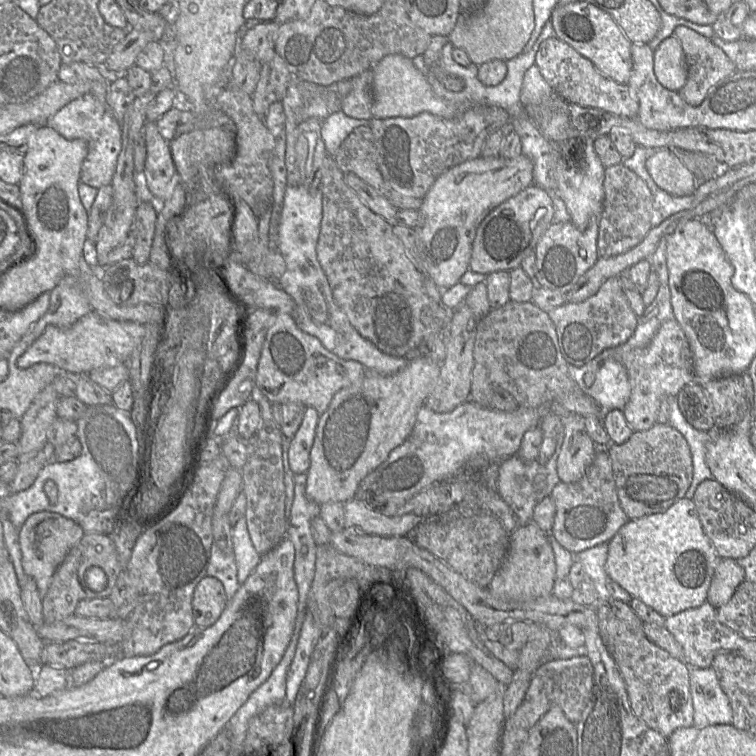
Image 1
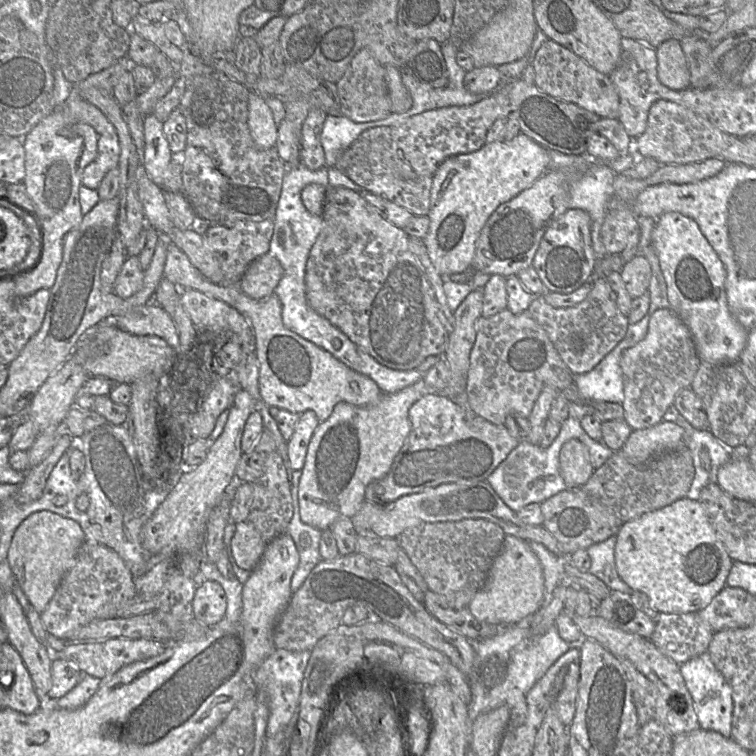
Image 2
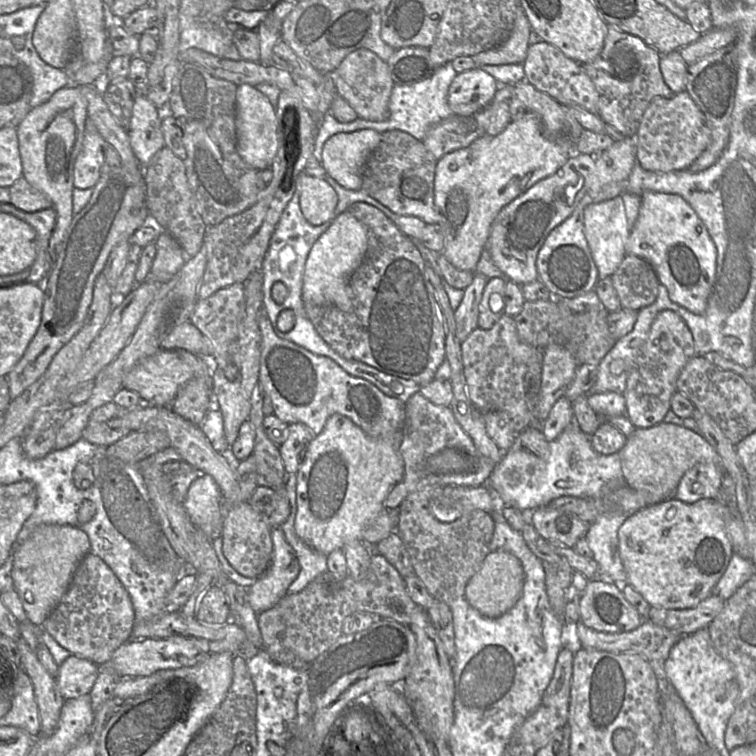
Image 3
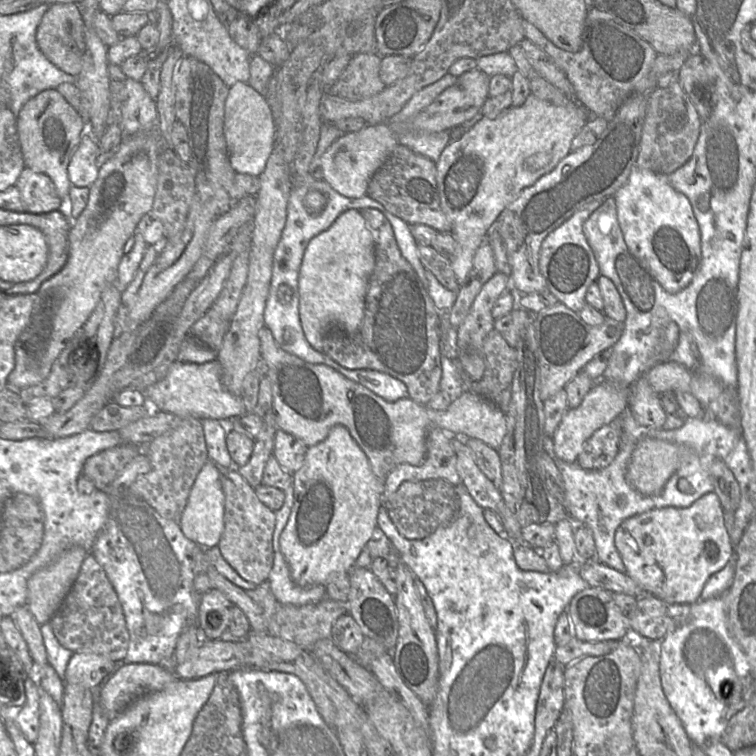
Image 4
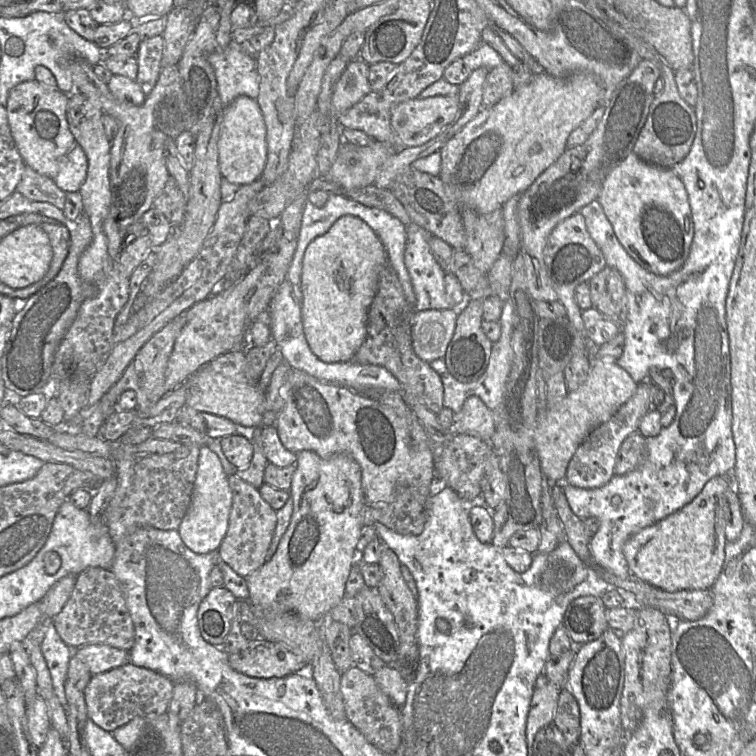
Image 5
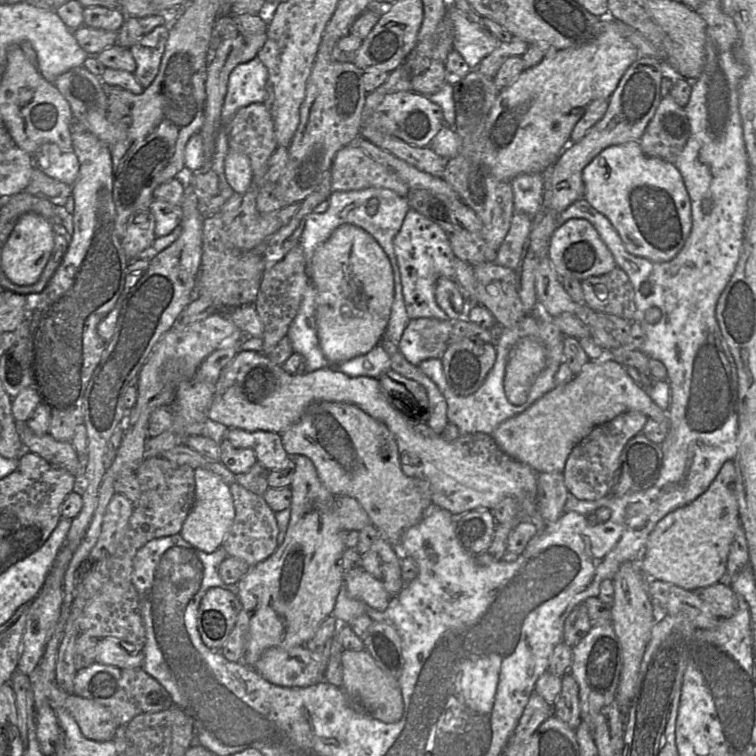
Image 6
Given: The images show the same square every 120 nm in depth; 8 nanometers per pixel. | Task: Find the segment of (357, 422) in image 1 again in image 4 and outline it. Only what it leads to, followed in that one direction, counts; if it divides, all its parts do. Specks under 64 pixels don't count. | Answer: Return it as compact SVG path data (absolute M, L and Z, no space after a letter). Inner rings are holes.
M334 425L320 443L308 447L302 466L293 474L294 505L280 536L280 550L288 564L292 580L299 586L318 585L329 581L337 572L349 572L365 549L382 506L385 482L372 471L369 460L349 430Z

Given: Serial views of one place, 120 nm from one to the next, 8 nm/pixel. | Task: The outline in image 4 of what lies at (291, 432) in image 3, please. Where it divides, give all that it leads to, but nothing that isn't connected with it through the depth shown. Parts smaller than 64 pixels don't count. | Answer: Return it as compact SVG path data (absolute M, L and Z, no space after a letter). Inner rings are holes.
M278 429L274 436L273 455L291 474L302 466L307 448L302 440L285 431Z

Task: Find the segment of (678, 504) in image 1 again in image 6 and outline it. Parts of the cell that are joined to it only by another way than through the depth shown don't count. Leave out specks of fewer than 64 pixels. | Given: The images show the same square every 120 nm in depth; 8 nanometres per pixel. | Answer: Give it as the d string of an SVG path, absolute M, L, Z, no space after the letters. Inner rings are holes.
M727 460L704 493L656 524L638 560L647 578L686 590L698 590L724 581L730 546L741 525L735 481L734 461Z

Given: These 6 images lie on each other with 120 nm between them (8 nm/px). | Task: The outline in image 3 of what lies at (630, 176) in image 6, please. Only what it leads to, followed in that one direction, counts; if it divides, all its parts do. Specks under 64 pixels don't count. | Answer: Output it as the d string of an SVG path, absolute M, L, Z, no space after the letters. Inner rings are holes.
M646 191L640 196L638 217L630 230L625 254L645 260L656 273L670 300L694 314L703 314L716 272L716 247L706 227L690 205L679 195Z

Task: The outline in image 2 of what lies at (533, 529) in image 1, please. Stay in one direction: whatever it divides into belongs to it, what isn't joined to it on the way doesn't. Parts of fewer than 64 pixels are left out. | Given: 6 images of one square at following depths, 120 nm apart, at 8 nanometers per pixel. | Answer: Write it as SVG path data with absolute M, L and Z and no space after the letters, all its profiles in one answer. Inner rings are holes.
M506 535L483 587L474 595L468 610L479 621L514 625L534 614L543 605L544 574L539 559L527 541Z

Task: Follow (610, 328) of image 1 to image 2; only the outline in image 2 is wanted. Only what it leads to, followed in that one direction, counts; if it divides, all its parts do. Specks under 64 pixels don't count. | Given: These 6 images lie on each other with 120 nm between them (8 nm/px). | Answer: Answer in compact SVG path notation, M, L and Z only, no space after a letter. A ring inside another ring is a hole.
M606 278L593 280L593 288L587 298L574 307L555 308L549 305L543 296L536 296L528 311L532 318L546 331L562 361L573 375L593 370L623 340L629 326L628 317L618 309L615 295Z

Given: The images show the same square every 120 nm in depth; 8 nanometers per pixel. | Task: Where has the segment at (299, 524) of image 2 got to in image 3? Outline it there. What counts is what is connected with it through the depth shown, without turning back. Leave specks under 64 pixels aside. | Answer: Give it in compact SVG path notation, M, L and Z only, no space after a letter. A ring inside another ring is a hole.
M296 473L286 474L285 489L290 503L290 515L280 526L288 543L293 547L300 564L297 578L289 586L287 593L293 594L305 589L318 575L328 571L327 556L306 544L298 537L294 528L297 512L296 502Z

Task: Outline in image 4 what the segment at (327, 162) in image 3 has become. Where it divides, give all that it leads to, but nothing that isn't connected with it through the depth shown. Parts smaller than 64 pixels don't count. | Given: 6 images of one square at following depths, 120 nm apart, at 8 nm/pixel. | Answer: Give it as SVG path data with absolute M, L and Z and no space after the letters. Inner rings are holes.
M387 123L366 125L357 132L345 133L337 138L321 157L323 179L347 198L361 198L367 193L374 173L382 166L399 144L397 135Z

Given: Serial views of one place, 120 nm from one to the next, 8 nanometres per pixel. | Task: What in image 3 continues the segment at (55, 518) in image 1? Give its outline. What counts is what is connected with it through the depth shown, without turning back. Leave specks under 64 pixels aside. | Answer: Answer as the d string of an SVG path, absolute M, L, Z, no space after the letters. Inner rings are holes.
M42 524L21 544L14 555L12 578L28 620L42 626L59 604L91 544L85 531L69 524Z

